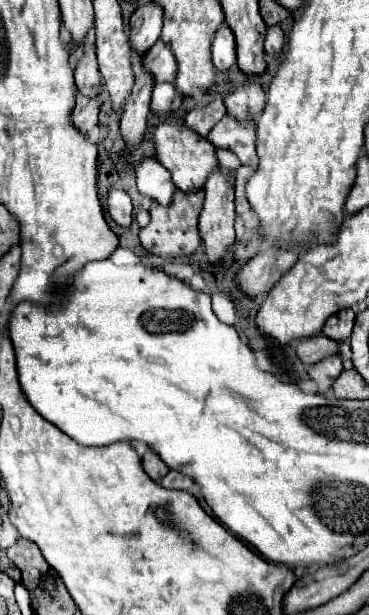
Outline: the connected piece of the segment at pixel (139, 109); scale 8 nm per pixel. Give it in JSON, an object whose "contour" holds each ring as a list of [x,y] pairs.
{"contour":[[[132,52],[132,64],[136,82],[132,88],[130,100],[124,104],[124,114],[120,120],[120,134],[128,150],[136,150],[144,140],[148,128],[148,112],[150,112],[150,94],[154,88],[154,78],[142,70],[142,56]]]}

